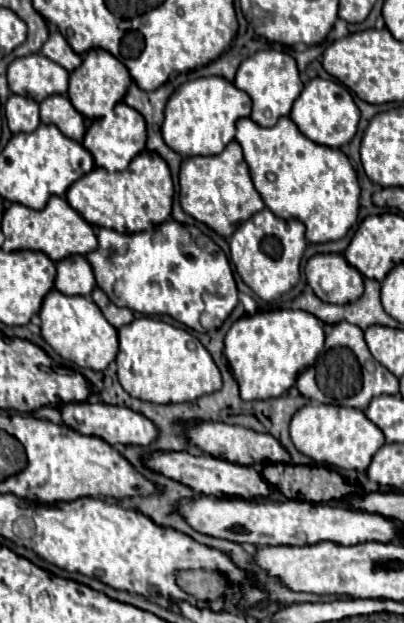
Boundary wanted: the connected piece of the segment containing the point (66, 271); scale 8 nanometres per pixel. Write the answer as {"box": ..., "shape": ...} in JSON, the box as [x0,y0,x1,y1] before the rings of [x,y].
{"box":[54,254,96,296],"shape":[[[80,254],[56,262],[56,270],[58,270],[58,274],[56,274],[54,286],[62,294],[90,296],[90,292],[96,286],[94,272],[92,272],[90,264],[86,262],[86,258]]]}

